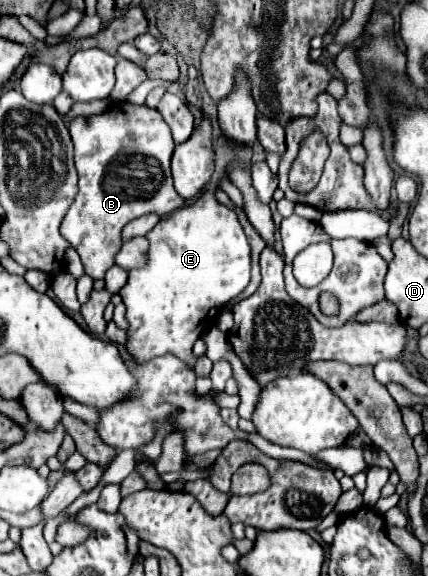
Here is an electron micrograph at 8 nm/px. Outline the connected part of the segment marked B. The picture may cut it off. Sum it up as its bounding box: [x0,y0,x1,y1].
[61,102,185,278]

